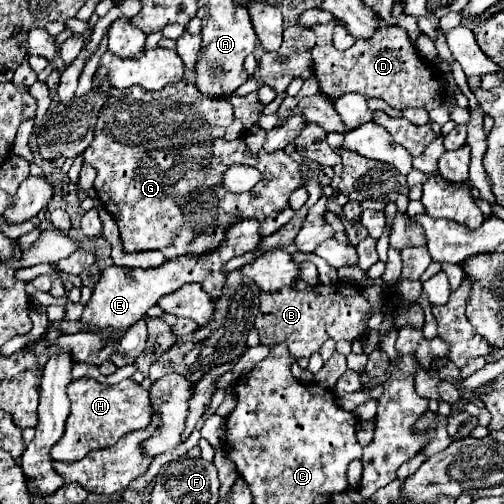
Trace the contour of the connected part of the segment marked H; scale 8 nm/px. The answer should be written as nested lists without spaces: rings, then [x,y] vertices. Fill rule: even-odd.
[[[77,378],[67,386],[67,396],[71,400],[71,414],[67,418],[65,434],[61,442],[51,448],[51,458],[57,462],[75,462],[85,458],[91,450],[115,446],[123,434],[147,428],[153,416],[149,392],[131,378],[115,386],[101,384],[93,378]]]

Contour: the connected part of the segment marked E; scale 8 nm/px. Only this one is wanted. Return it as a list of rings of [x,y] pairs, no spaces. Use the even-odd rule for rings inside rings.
[[[247,218],[247,220],[233,224],[227,230],[225,240],[213,252],[191,254],[191,256],[185,254],[185,256],[167,260],[157,268],[147,268],[147,270],[143,270],[143,268],[123,270],[119,266],[109,266],[109,268],[103,270],[103,274],[101,274],[95,290],[93,290],[93,296],[83,310],[81,322],[93,326],[91,332],[97,332],[97,334],[123,332],[127,326],[141,320],[145,316],[145,312],[151,306],[155,306],[161,296],[175,292],[183,284],[191,284],[191,282],[199,282],[203,286],[203,290],[209,294],[211,300],[219,300],[221,290],[227,282],[227,272],[223,270],[225,264],[235,256],[243,256],[243,254],[251,252],[259,242],[261,242],[261,224],[259,224],[259,220]]]

